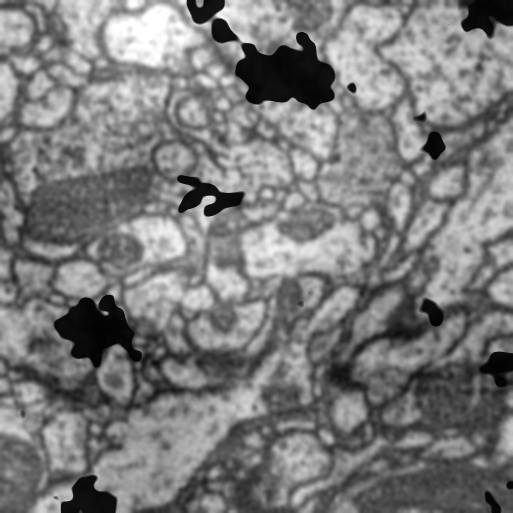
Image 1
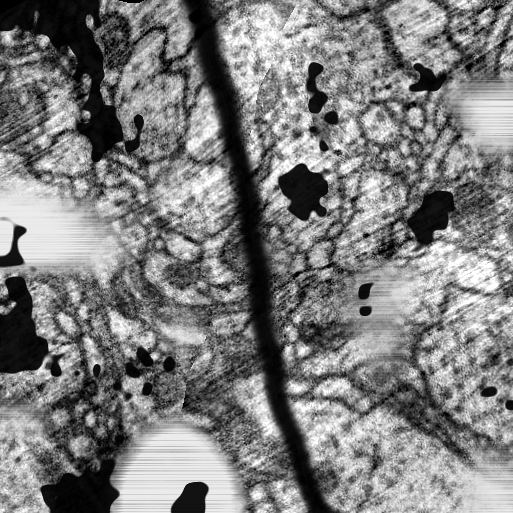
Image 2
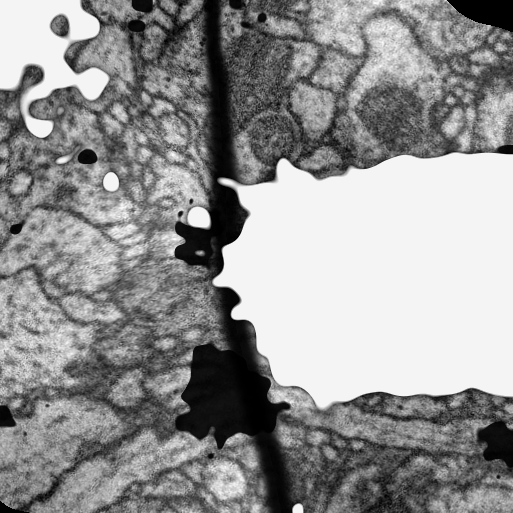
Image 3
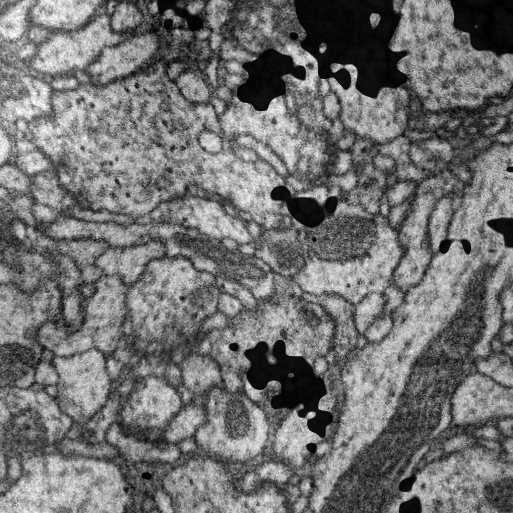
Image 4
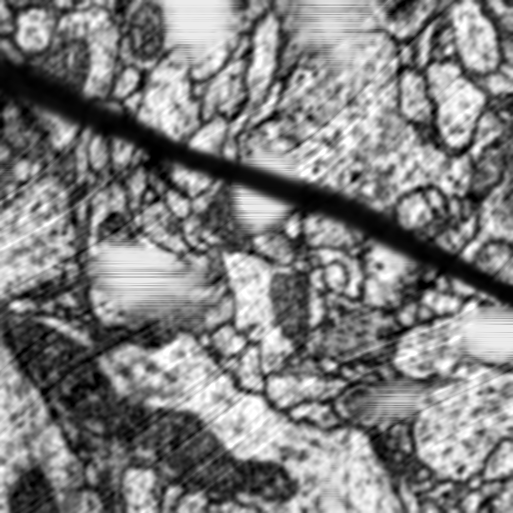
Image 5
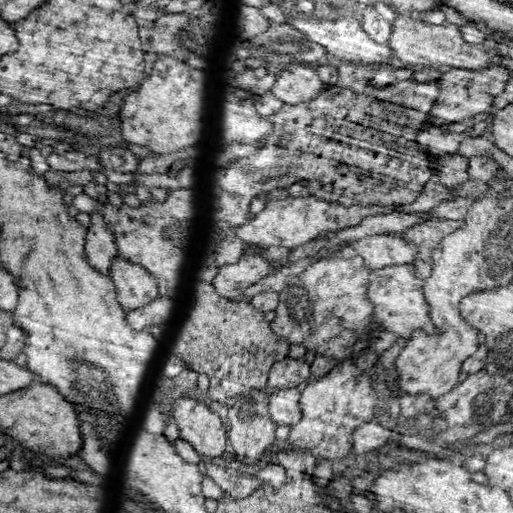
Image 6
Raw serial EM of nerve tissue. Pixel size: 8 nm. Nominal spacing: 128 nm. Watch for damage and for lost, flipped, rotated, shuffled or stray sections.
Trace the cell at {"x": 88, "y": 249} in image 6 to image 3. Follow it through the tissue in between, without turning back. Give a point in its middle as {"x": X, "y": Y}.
{"x": 126, "y": 395}

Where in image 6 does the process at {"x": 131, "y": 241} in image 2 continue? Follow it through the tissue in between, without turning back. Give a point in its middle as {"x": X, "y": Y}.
{"x": 287, "y": 373}

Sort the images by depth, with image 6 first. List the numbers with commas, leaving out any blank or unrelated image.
6, 4, 5, 2, 1, 3

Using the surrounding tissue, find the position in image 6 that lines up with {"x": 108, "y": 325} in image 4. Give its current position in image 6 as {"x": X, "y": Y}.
{"x": 412, "y": 310}

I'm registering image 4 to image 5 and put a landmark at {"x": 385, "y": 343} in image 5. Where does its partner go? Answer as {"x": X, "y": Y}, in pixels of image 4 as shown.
{"x": 366, "y": 148}

